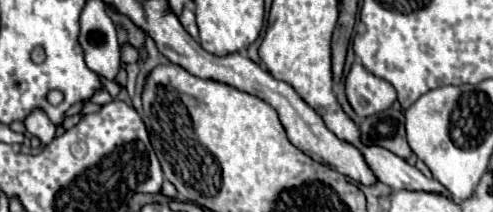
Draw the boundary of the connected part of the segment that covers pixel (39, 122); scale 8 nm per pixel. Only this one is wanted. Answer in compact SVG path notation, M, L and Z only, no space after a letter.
M35 109L27 119L25 119L25 127L27 131L37 137L41 143L51 143L51 139L55 137L55 125L47 119L47 115L43 115L43 111Z

